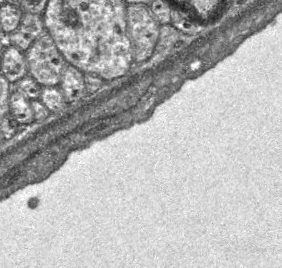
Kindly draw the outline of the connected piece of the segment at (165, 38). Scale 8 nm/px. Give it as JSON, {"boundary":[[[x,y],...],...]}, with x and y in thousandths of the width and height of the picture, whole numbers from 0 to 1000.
{"boundary":[[[606,86],[567,93],[564,142],[532,213],[500,235],[468,235],[457,261],[440,276],[457,295],[472,280],[535,254],[553,235],[585,220],[596,205],[635,190],[663,172],[713,127],[660,127],[624,108]]]}

